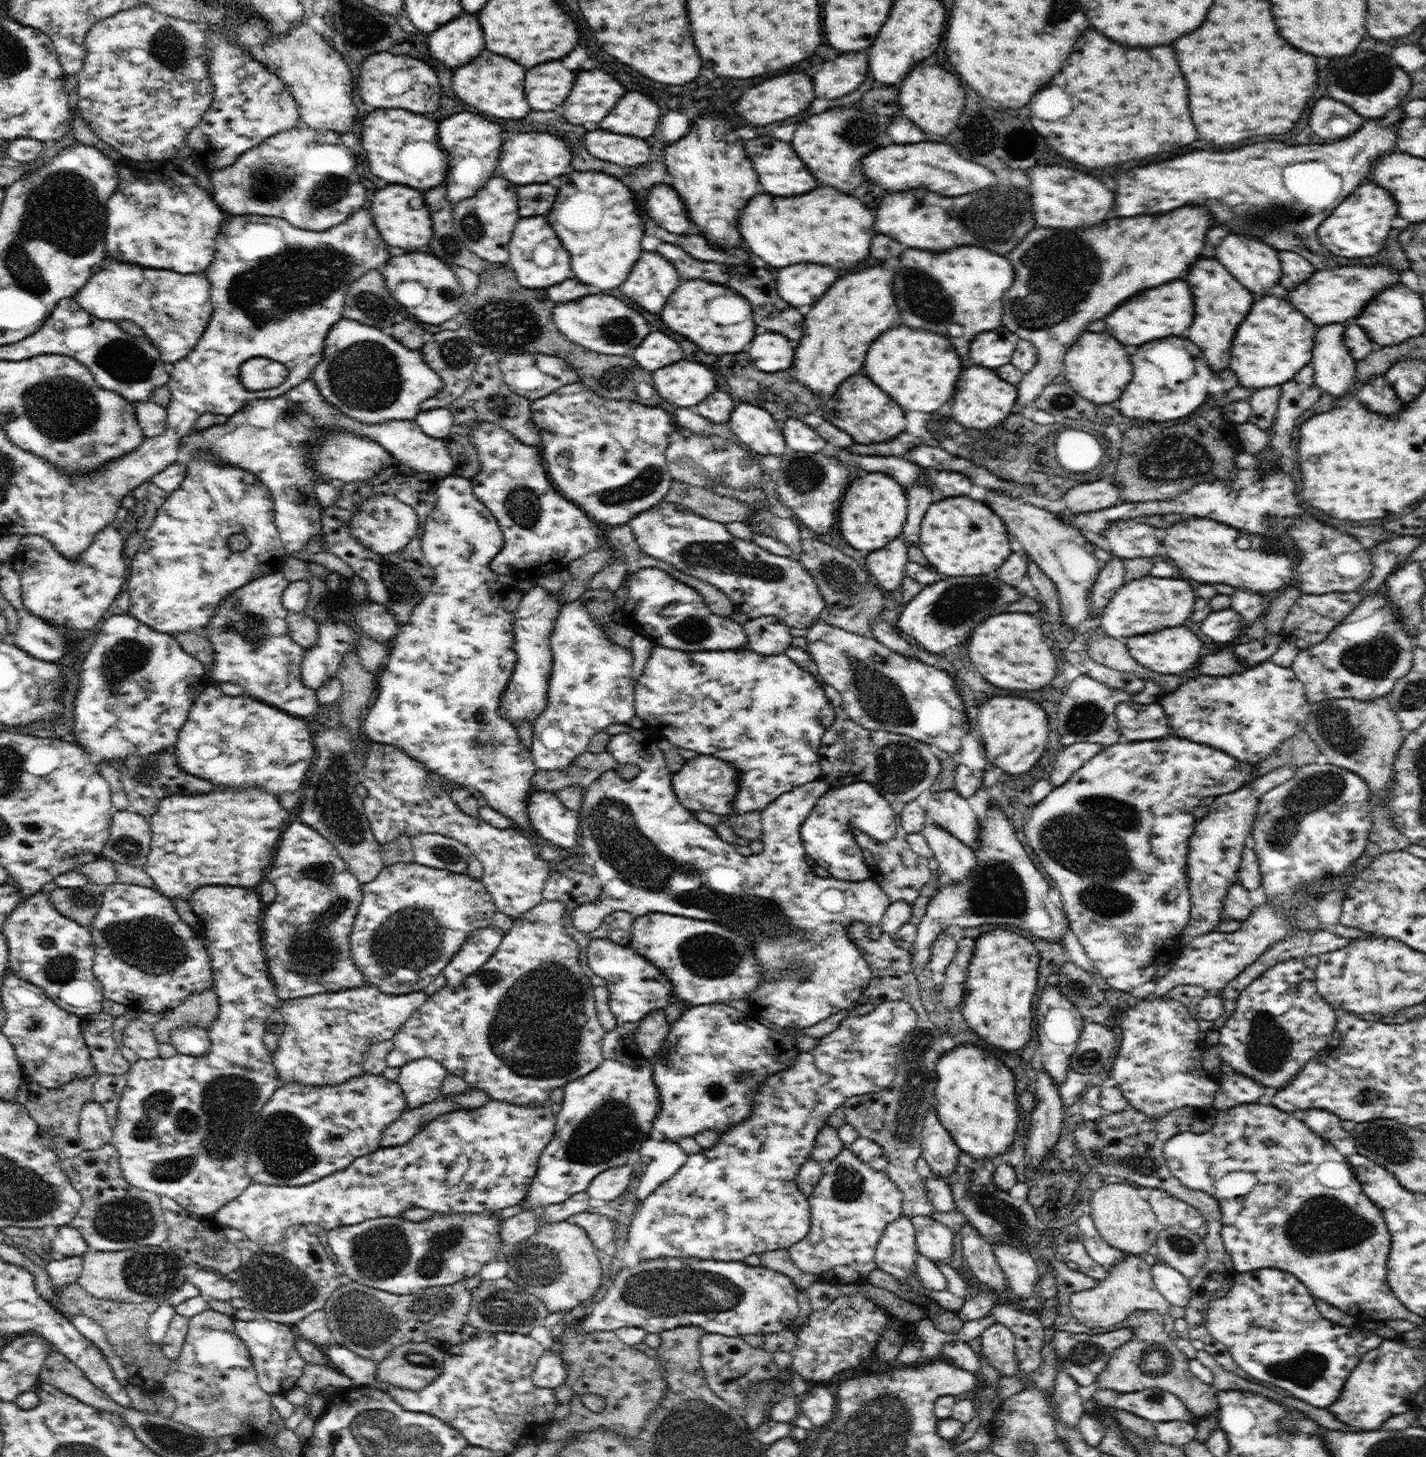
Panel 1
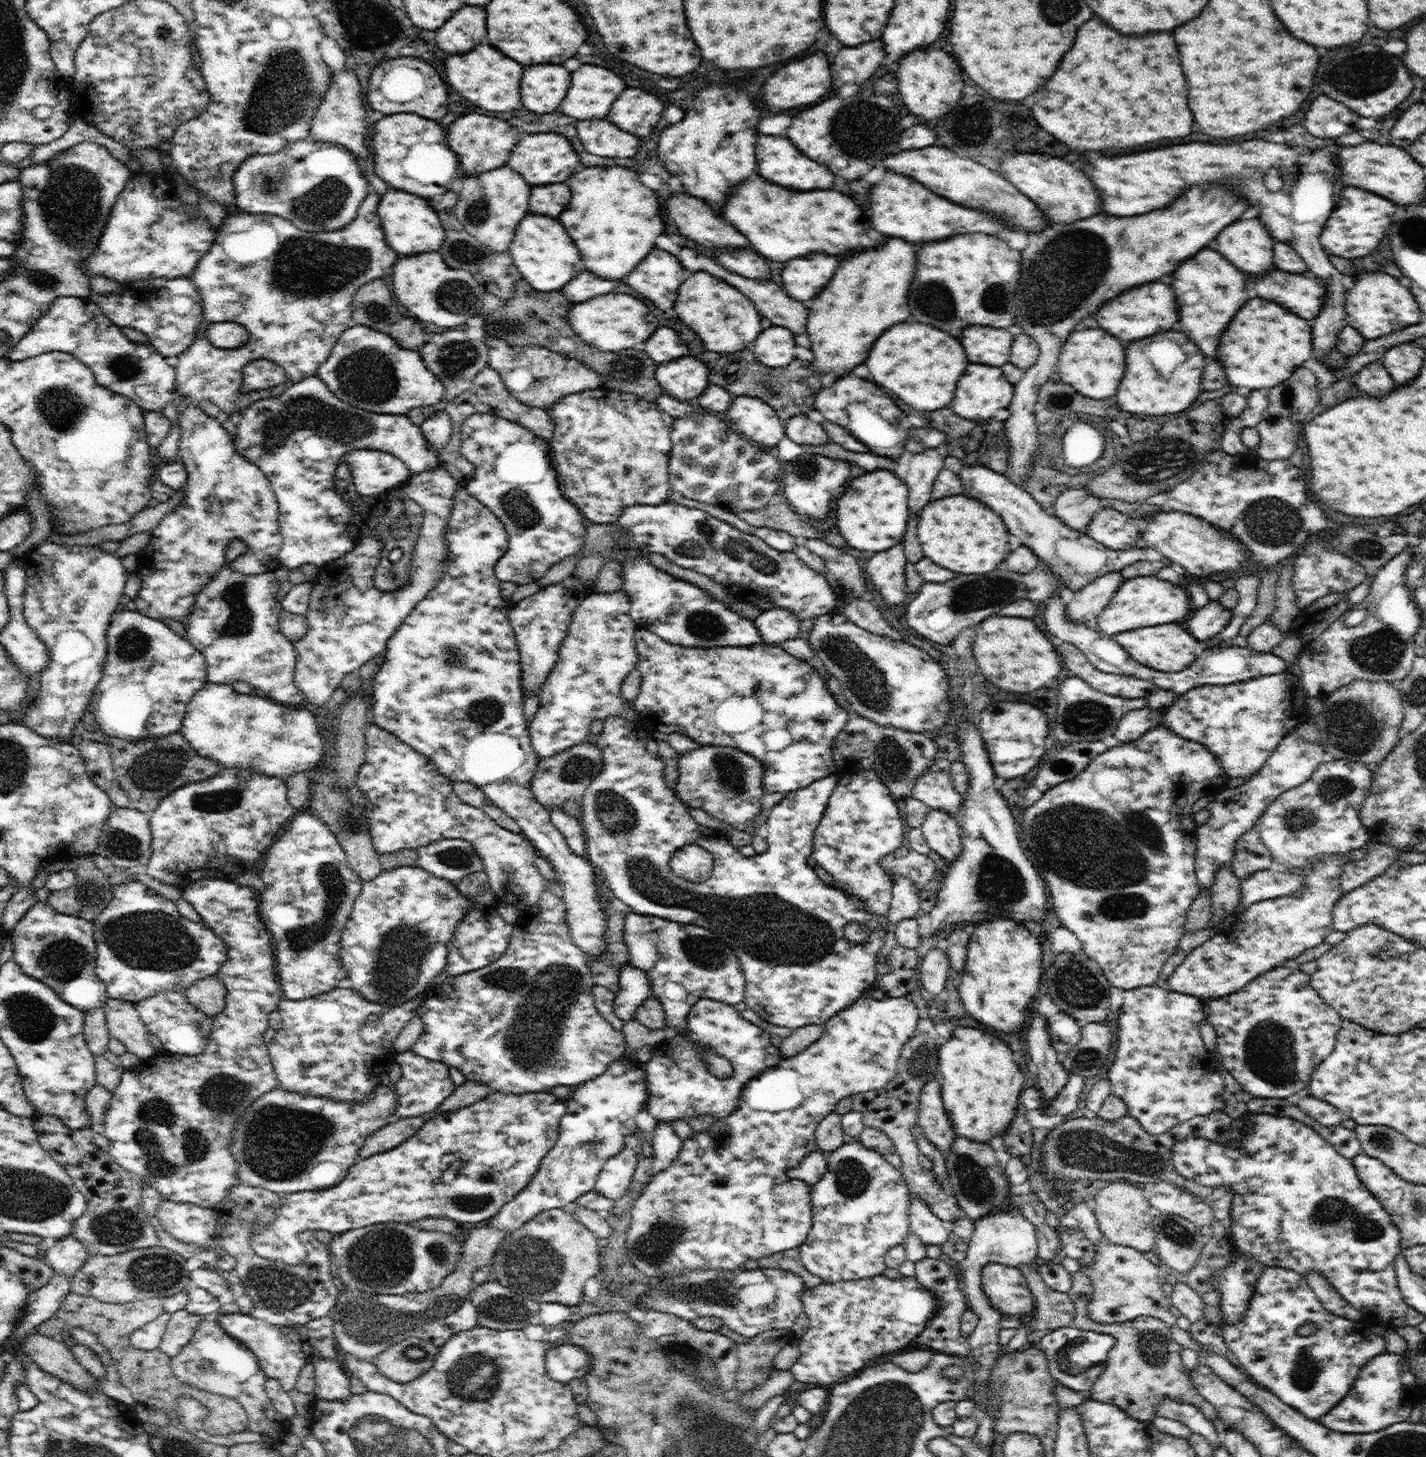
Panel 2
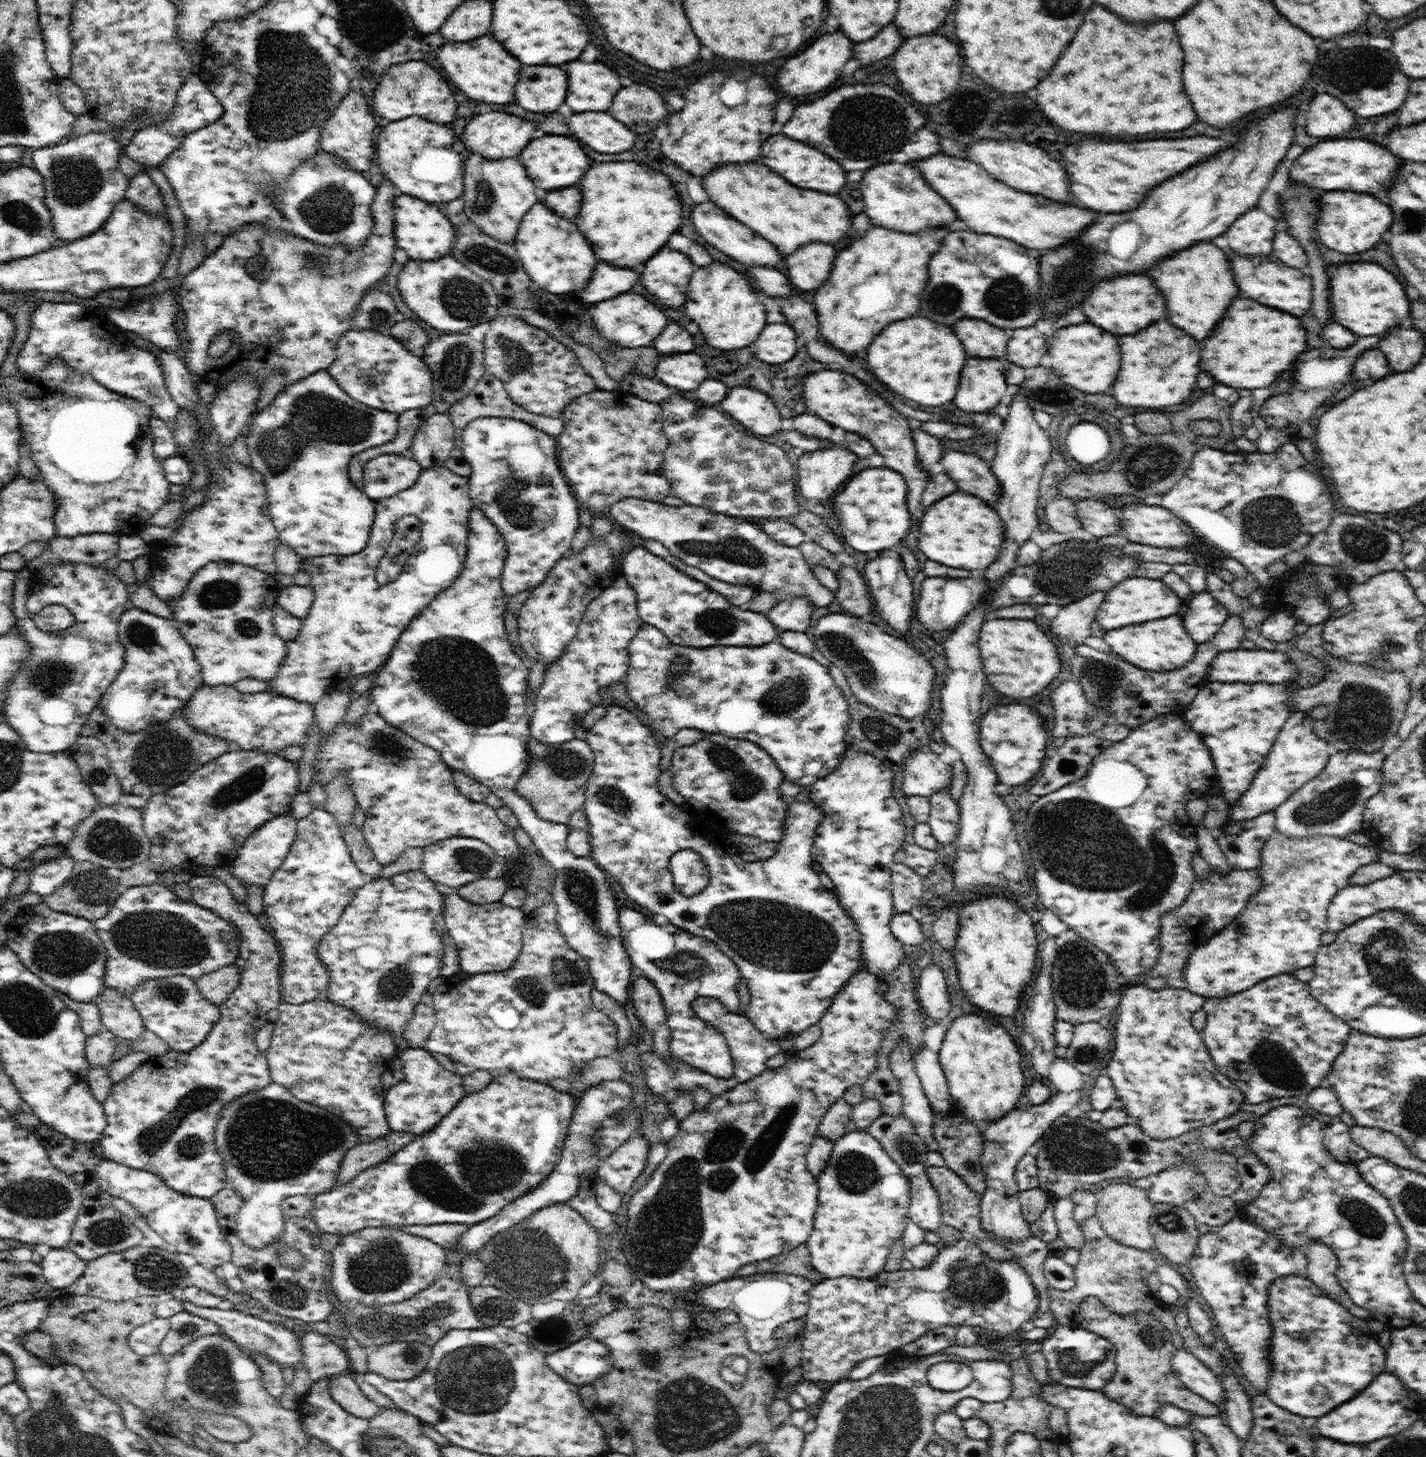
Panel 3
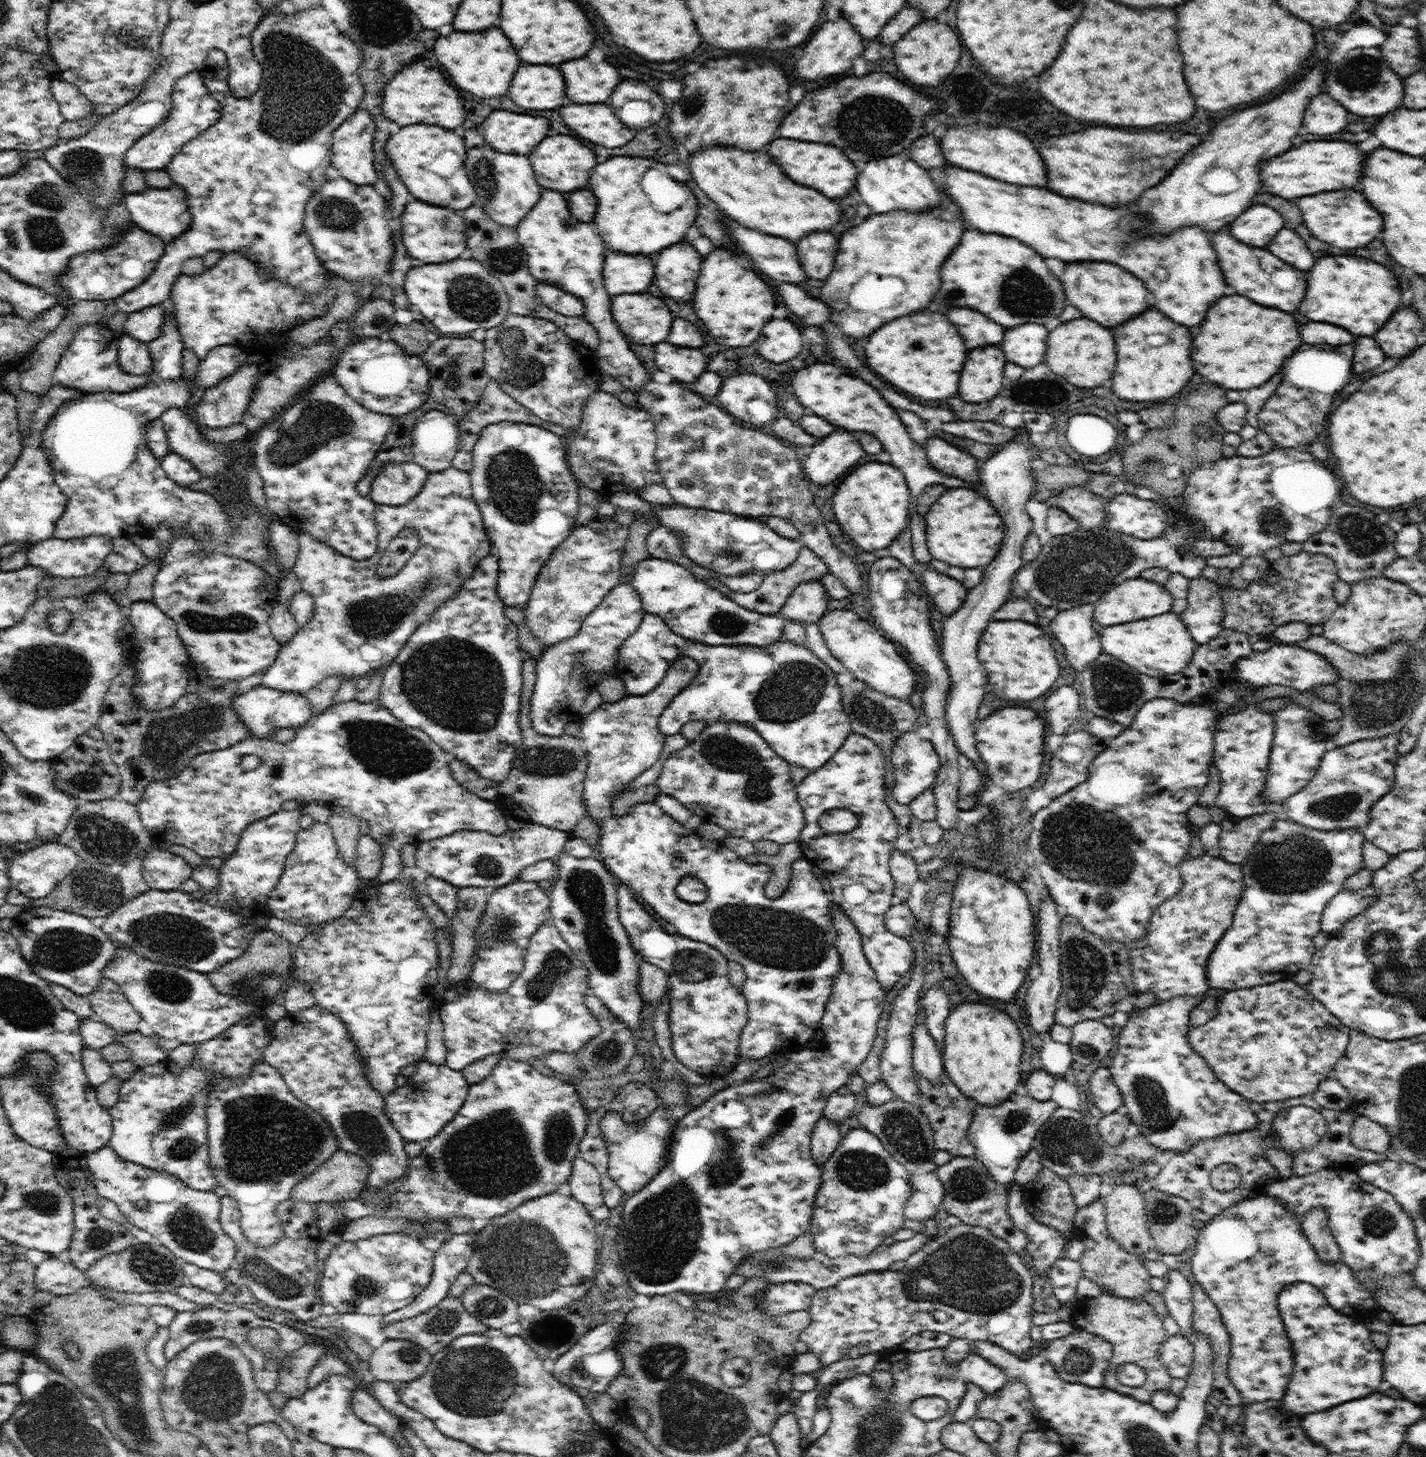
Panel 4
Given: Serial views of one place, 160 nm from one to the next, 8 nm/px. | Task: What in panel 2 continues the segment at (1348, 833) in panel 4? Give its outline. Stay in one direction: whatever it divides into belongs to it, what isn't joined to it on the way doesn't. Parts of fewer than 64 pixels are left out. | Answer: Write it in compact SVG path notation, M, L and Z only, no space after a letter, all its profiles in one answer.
M1367 843L1358 850L1350 851L1345 857L1339 857L1338 855L1326 857L1323 861L1310 865L1306 870L1300 870L1304 876L1304 889L1306 889L1304 892L1264 900L1246 908L1244 913L1238 915L1238 919L1232 922L1231 927L1216 933L1210 940L1206 940L1204 944L1194 948L1186 956L1185 960L1176 967L1174 973L1167 979L1171 989L1202 999L1225 997L1245 988L1254 978L1269 970L1278 966L1292 965L1292 961L1298 958L1298 955L1302 955L1304 952L1323 944L1327 938L1326 936L1333 930L1332 910L1334 910L1336 902L1343 896L1339 878L1343 866L1351 860L1364 858L1370 849L1371 846Z

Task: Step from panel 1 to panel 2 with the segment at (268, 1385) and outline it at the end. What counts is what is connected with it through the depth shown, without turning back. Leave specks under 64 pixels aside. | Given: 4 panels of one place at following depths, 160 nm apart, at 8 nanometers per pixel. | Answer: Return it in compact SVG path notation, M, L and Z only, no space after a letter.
M248 1311L234 1312L230 1314L220 1313L220 1315L217 1317L217 1321L220 1323L220 1326L222 1326L222 1328L228 1334L232 1335L236 1340L239 1340L240 1342L244 1343L256 1355L256 1359L258 1360L258 1363L260 1365L260 1370L262 1370L262 1372L266 1374L267 1380L272 1380L272 1378L276 1378L276 1380L280 1381L281 1388L286 1392L293 1390L295 1388L296 1380L298 1380L298 1376L300 1375L300 1370L302 1370L302 1368L304 1367L304 1364L308 1362L308 1359L304 1354L304 1351L302 1350L301 1340L297 1330L295 1330L290 1324L288 1324L287 1326L276 1325L276 1324L271 1324L270 1322L267 1322L266 1320L263 1320L263 1319L254 1318L250 1315L250 1312Z

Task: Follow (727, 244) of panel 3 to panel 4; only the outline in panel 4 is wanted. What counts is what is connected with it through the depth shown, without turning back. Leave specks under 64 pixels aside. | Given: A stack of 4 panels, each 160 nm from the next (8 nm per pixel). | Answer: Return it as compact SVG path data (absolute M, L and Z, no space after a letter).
M728 220L728 232L740 246L744 246L744 254L752 258L758 270L770 278L792 284L804 282L808 278L800 266L800 258L792 242L742 228L732 220Z

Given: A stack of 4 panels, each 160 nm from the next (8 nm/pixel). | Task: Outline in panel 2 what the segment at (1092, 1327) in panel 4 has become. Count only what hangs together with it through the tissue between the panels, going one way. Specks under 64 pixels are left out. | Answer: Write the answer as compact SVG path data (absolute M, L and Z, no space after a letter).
M1081 1270L1071 1275L1071 1289L1067 1294L1075 1304L1072 1325L1080 1330L1092 1330L1115 1338L1115 1345L1108 1353L1106 1369L1087 1394L1089 1399L1118 1406L1140 1422L1151 1422L1157 1416L1156 1405L1164 1399L1171 1399L1196 1406L1207 1420L1214 1421L1217 1418L1216 1408L1192 1385L1190 1370L1184 1367L1180 1356L1182 1346L1172 1338L1170 1327L1163 1320L1152 1316L1137 1316L1134 1320L1112 1324L1089 1319L1087 1310L1093 1298L1092 1281Z

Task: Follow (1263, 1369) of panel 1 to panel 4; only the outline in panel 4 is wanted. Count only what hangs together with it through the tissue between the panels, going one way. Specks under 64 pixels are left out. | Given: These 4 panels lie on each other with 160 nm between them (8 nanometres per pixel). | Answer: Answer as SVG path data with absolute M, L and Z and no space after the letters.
M1295 1282L1285 1286L1278 1295L1278 1308L1293 1348L1292 1381L1288 1382L1281 1405L1299 1415L1317 1413L1338 1406L1342 1402L1362 1398L1376 1391L1383 1381L1383 1351L1370 1339L1366 1323L1350 1318L1336 1310L1322 1291L1308 1282Z

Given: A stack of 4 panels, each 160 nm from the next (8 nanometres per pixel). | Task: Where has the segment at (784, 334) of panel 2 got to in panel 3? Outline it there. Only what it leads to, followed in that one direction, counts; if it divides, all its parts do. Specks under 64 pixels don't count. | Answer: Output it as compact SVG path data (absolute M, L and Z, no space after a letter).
M768 324L754 342L756 356L768 364L784 364L796 354L796 331L788 324Z

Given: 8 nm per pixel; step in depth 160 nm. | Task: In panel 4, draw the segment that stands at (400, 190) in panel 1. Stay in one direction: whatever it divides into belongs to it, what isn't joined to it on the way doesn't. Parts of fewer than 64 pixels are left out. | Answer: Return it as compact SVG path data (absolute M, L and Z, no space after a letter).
M414 200L406 206L402 214L402 240L404 246L408 248L410 256L426 262L426 264L436 264L436 262L448 262L466 255L466 224L462 220L463 216L456 214L454 210L446 210L440 206L432 206L420 200Z

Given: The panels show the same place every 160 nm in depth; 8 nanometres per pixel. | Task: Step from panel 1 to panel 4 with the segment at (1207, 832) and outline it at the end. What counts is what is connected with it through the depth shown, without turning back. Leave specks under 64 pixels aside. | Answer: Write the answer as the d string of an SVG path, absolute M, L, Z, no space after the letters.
M1287 697L1287 705L1273 714L1275 722L1275 733L1269 758L1267 781L1262 791L1262 796L1269 803L1283 803L1289 799L1292 794L1300 792L1314 778L1317 773L1320 761L1324 753L1329 749L1330 736L1326 734L1326 721L1312 710L1300 705L1296 700Z

